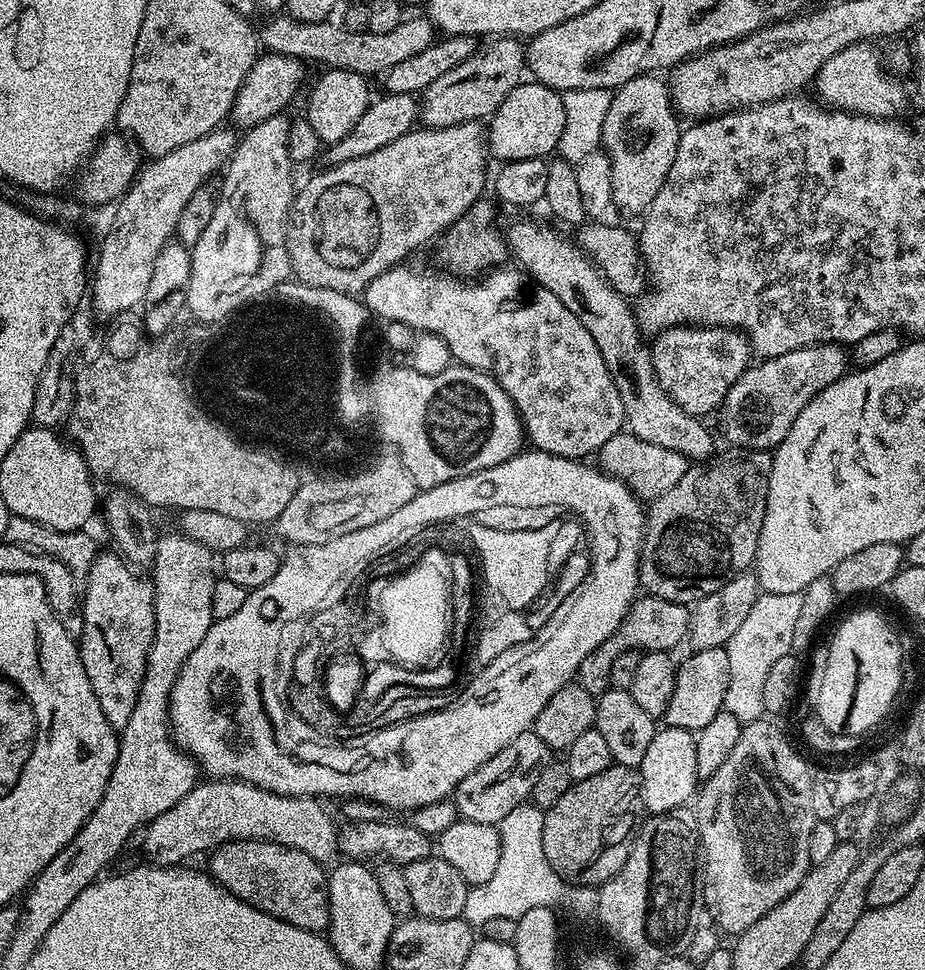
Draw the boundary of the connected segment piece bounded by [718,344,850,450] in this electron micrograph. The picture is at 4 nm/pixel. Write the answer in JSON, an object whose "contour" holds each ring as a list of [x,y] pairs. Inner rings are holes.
{"contour":[[[815,344],[756,363],[737,378],[734,386],[730,386],[718,409],[720,428],[731,447],[775,450],[786,434],[790,434],[794,418],[806,410],[808,403],[849,371],[850,356],[843,344]]]}

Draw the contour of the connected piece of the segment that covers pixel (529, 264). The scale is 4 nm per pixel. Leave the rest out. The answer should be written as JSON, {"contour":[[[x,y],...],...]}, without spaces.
{"contour":[[[520,220],[517,224],[506,228],[506,243],[514,260],[516,256],[517,262],[520,263],[517,265],[536,283],[553,292],[562,302],[562,306],[566,306],[566,310],[570,310],[579,318],[582,326],[590,330],[590,338],[594,338],[602,354],[602,362],[606,362],[606,370],[610,370],[610,378],[614,378],[614,386],[618,386],[618,394],[622,394],[627,431],[642,438],[642,442],[654,442],[658,446],[666,446],[666,450],[678,450],[678,454],[685,456],[689,462],[712,459],[718,445],[712,441],[711,434],[704,429],[705,421],[686,414],[686,410],[682,410],[680,403],[672,399],[668,391],[658,382],[652,365],[652,353],[646,340],[644,344],[643,338],[645,337],[642,335],[640,325],[636,323],[633,305],[617,288],[612,287],[612,283],[600,273],[595,263],[584,255],[584,249],[569,237],[568,240],[562,233],[555,232],[554,229],[547,228],[546,225],[539,224],[536,220]]]}

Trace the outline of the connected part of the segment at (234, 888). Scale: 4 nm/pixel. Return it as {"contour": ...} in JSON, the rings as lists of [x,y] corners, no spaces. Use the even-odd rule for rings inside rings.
{"contour":[[[231,840],[229,844],[221,844],[207,857],[207,860],[209,868],[207,871],[212,879],[242,902],[307,932],[318,934],[327,929],[329,924],[327,871],[309,854],[265,840]]]}

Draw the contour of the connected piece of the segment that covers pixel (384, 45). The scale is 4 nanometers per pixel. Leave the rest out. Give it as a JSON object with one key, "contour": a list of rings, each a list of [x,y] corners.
{"contour":[[[276,14],[272,20],[262,28],[262,44],[268,52],[277,52],[279,56],[293,56],[301,62],[317,60],[328,68],[341,68],[350,70],[354,74],[365,78],[379,77],[381,74],[390,71],[398,62],[406,62],[406,58],[411,58],[413,54],[418,54],[426,50],[437,39],[438,32],[427,15],[409,15],[401,20],[394,30],[389,30],[386,34],[374,34],[370,31],[349,32],[339,23],[325,22],[302,22],[293,20],[287,14]]]}

